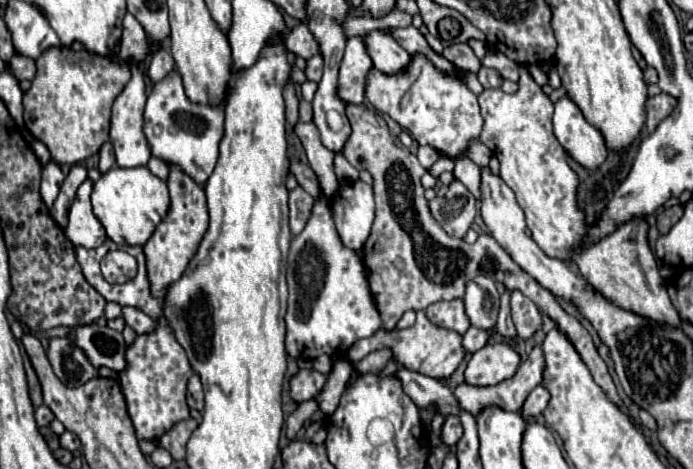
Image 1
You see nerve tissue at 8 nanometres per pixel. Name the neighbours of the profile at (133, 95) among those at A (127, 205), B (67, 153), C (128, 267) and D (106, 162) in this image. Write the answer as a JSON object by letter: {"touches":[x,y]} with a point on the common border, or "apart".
{"A":{"touches":[130,167]},"B":{"touches":[115,99]},"C":"apart","D":{"touches":[113,151]}}

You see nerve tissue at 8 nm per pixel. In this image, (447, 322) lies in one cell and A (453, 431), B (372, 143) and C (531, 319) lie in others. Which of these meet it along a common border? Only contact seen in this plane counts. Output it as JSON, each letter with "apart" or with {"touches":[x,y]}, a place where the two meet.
{"A":"apart","B":{"touches":[442,300]},"C":"apart"}

